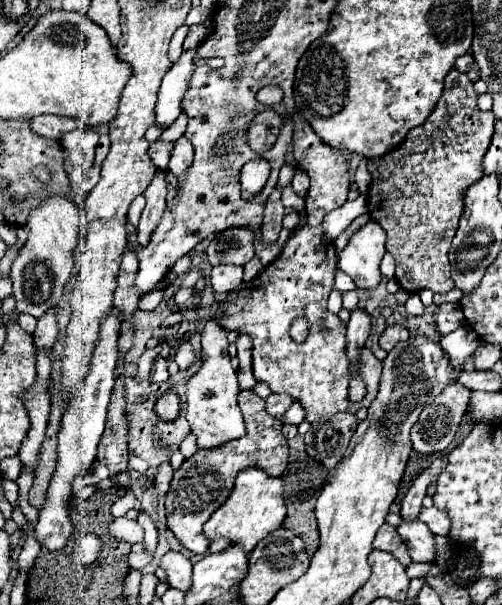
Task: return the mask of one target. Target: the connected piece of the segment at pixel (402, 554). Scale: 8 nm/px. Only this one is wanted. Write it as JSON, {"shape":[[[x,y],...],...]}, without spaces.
{"shape":[[[384,524],[384,526],[378,530],[376,540],[374,540],[374,548],[376,548],[376,550],[390,552],[390,554],[392,554],[396,560],[400,560],[404,566],[408,566],[408,564],[412,562],[406,544],[400,540],[396,528],[390,526],[390,524]]]}

